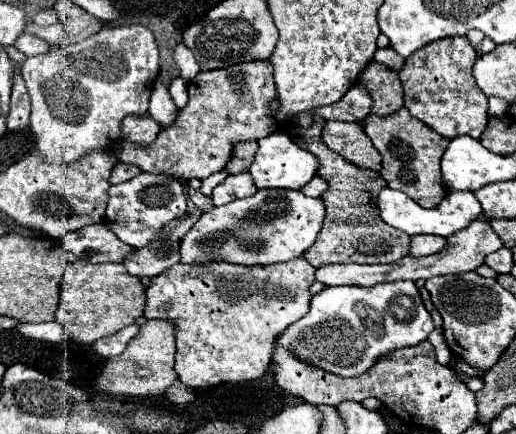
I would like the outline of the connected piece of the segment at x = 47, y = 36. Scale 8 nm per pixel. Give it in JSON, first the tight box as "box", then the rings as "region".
{"box":[26,21,64,43],"region":[[[60,21],[54,23],[54,25],[48,25],[48,27],[40,27],[40,25],[34,25],[34,23],[28,23],[26,33],[30,35],[36,35],[48,43],[58,43],[62,37],[64,37],[64,27],[60,27]]]}

